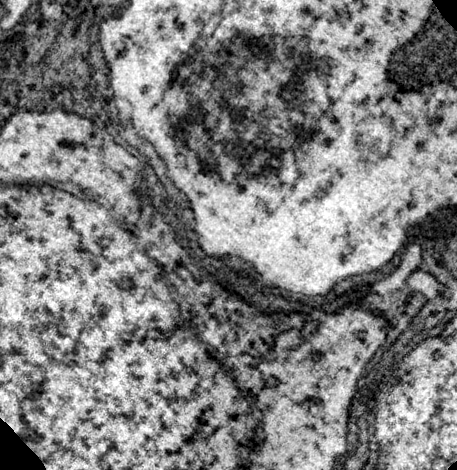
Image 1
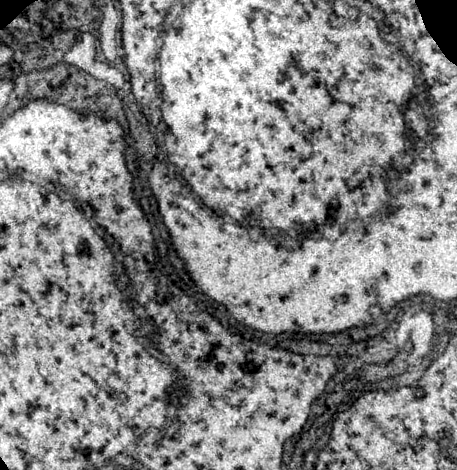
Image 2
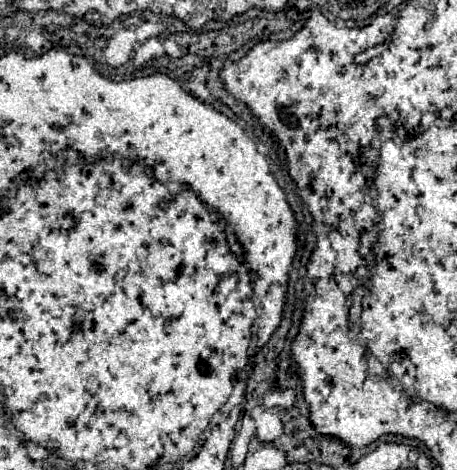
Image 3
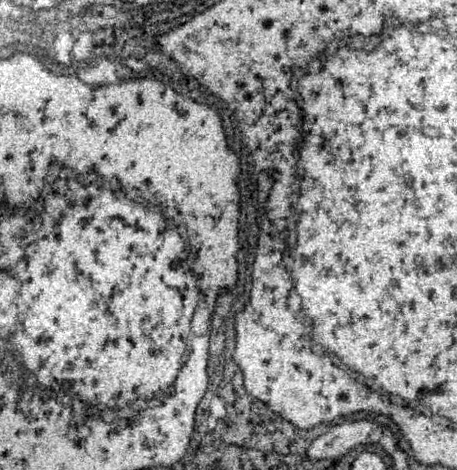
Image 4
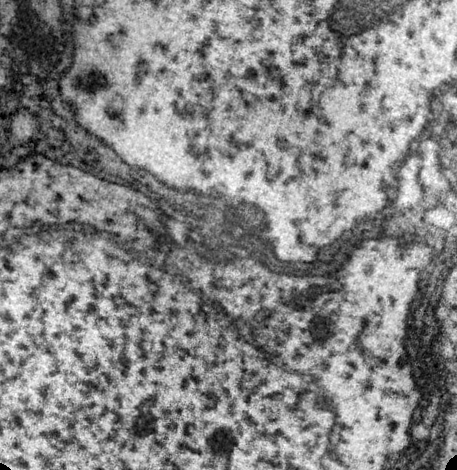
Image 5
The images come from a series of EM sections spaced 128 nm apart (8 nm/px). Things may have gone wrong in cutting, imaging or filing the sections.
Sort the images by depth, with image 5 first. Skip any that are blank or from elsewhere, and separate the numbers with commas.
5, 1, 4, 2, 3

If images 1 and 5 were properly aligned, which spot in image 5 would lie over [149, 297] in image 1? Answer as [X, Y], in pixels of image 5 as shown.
[172, 319]

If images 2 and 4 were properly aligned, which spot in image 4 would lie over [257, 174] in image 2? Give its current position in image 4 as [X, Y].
[143, 246]

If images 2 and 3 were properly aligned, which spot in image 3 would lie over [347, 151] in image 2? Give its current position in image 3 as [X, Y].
[84, 245]

